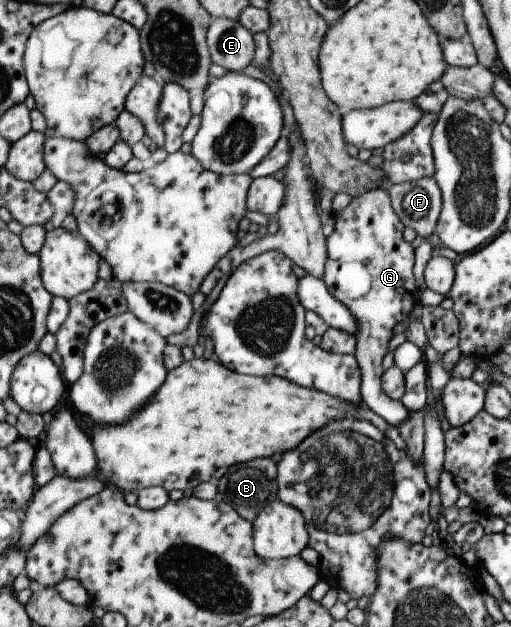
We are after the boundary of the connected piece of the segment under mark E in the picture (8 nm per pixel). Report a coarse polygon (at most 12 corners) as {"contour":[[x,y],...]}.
{"contour":[[212,18],[212,63],[237,72],[253,64],[252,33],[238,21]]}

